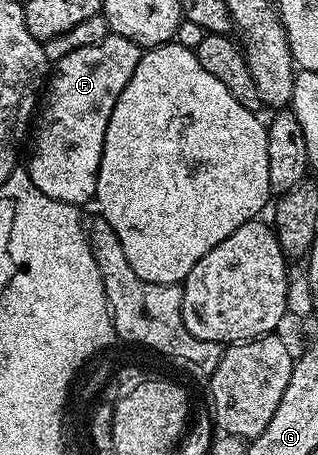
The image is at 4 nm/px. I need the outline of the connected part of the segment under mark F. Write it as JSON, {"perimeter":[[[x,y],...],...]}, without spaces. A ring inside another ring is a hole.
{"perimeter":[[[108,34],[105,41],[97,45],[85,45],[85,49],[76,49],[61,61],[53,64],[49,78],[41,92],[37,110],[33,116],[33,130],[29,135],[31,156],[25,159],[25,170],[45,193],[45,197],[53,197],[57,201],[84,205],[91,203],[97,189],[97,173],[101,165],[101,153],[105,145],[105,129],[109,129],[109,117],[113,117],[113,105],[117,105],[117,97],[121,97],[121,89],[129,85],[129,77],[133,77],[133,69],[137,69],[141,49],[133,41],[120,35]]]}

